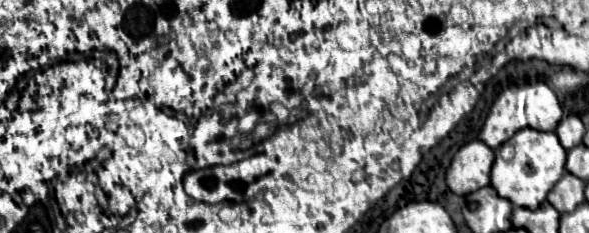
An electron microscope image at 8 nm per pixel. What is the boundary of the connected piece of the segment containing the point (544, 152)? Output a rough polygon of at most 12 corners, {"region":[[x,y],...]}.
{"region":[[531,127],[509,139],[491,167],[495,191],[539,207],[565,173],[555,133]]}

